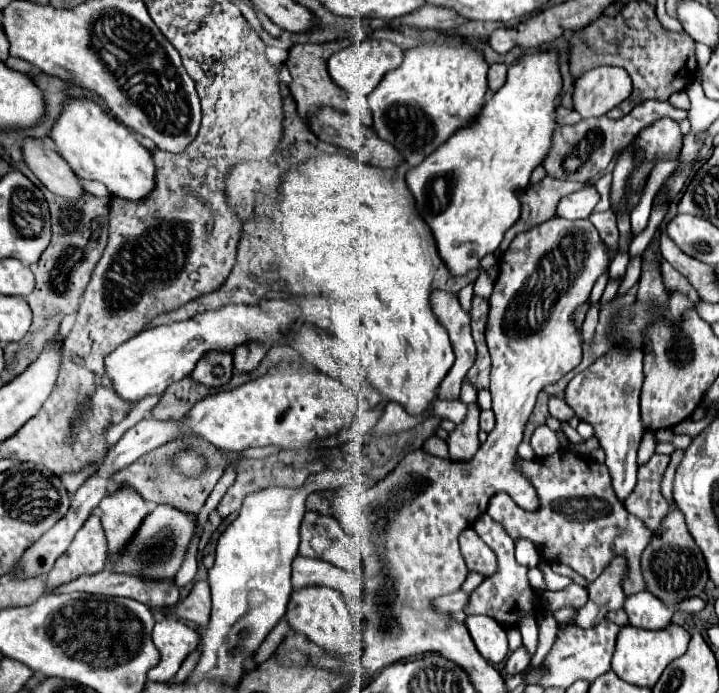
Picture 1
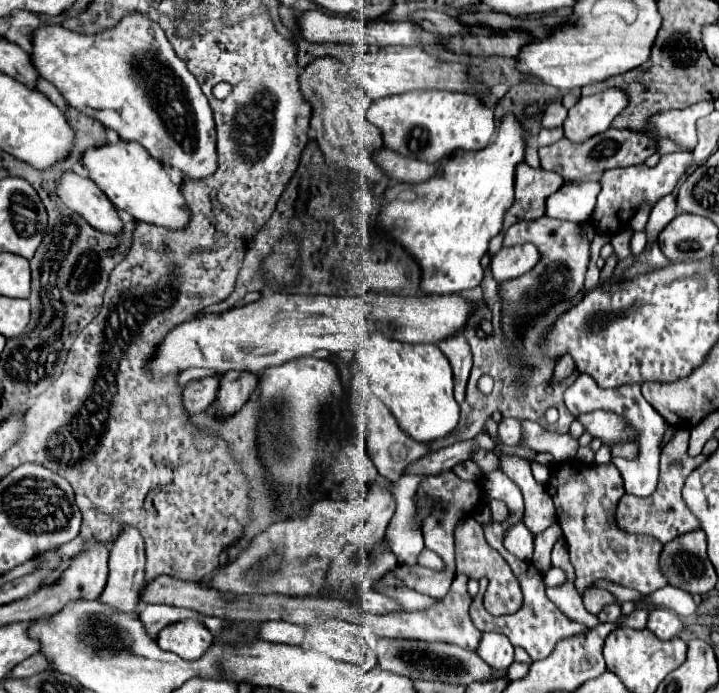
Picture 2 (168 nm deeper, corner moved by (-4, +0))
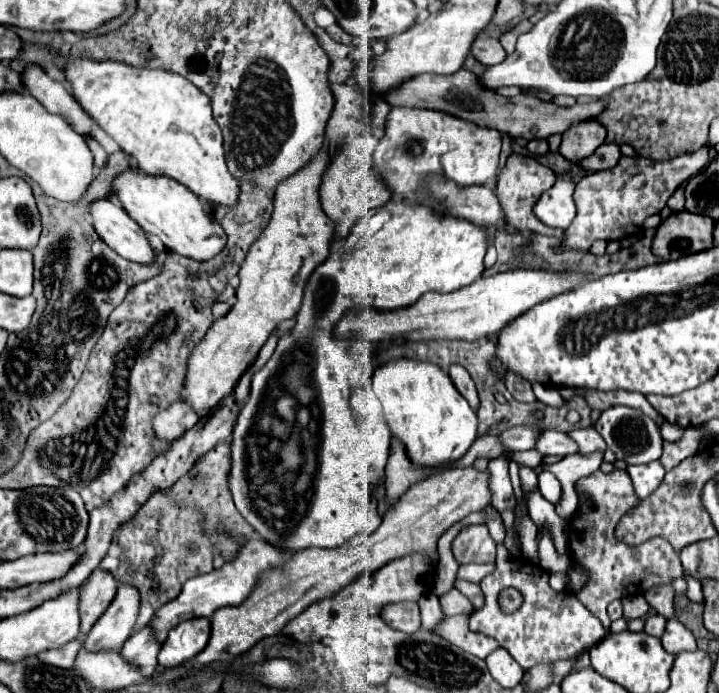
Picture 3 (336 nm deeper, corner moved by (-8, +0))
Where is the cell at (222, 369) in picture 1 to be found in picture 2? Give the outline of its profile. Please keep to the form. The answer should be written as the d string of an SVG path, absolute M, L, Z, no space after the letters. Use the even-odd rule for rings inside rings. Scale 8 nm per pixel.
M203 377L203 379L195 379L189 381L183 389L183 405L187 413L195 413L195 411L205 411L211 403L215 403L217 399L217 391L219 391L219 383L221 377Z

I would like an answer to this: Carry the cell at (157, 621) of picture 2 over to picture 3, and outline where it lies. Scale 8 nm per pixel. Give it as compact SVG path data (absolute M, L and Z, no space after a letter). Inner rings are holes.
M147 625L143 631L131 635L125 645L123 645L123 653L121 657L129 663L129 665L135 665L143 677L151 677L157 669L157 653L159 653L159 643L155 641L153 633L151 633L151 627Z

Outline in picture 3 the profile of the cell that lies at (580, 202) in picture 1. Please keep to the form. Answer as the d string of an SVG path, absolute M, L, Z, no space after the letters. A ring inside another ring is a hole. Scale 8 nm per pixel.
M559 179L547 193L543 193L535 205L535 217L547 227L567 229L575 217L573 201L575 183L569 179Z

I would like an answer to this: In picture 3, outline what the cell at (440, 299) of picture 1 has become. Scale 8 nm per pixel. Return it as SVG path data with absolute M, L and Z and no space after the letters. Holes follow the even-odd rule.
M451 365L449 367L449 377L453 381L453 385L457 387L457 391L469 401L469 405L477 411L479 407L479 397L477 397L477 391L475 391L475 385L469 377L469 373L461 367L461 365Z

